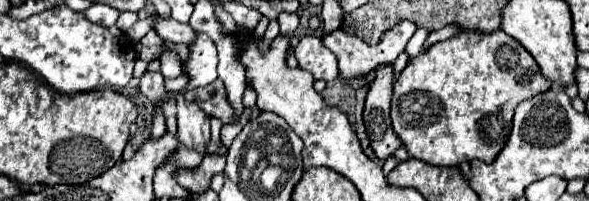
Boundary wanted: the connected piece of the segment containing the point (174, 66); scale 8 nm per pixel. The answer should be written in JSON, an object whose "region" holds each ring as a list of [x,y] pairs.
{"region":[[[167,50],[159,60],[161,60],[161,74],[163,74],[165,78],[177,78],[177,76],[183,74],[183,70],[181,70],[181,60],[179,60],[179,56],[177,56],[175,52]]]}

